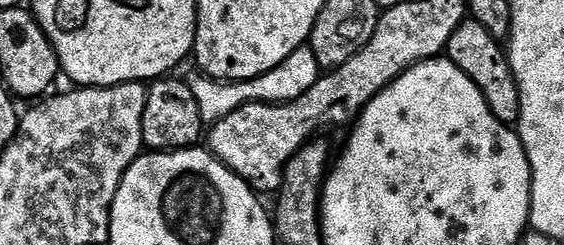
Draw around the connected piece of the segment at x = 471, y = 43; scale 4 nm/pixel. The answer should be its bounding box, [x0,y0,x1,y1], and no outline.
[446,18,520,125]

